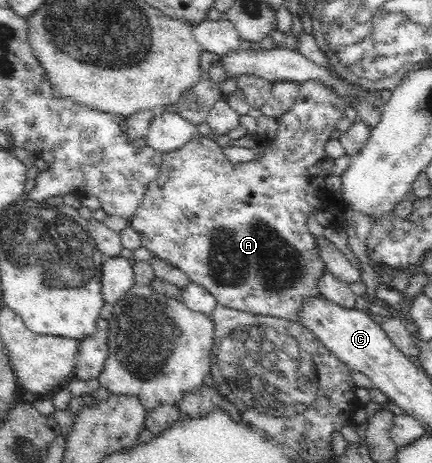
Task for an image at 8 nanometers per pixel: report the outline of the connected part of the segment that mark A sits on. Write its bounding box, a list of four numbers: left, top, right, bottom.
[129,80,349,324]

